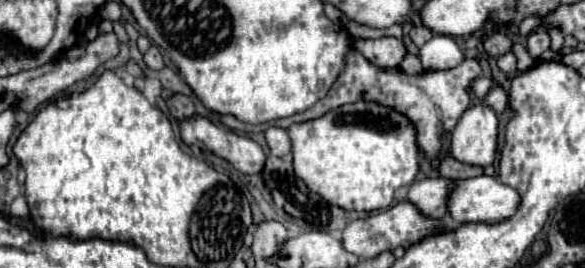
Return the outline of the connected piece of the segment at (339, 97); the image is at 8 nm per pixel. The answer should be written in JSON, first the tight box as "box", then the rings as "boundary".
{"box":[219,48,483,180],"boundary":[[[351,48],[345,54],[345,68],[343,72],[337,76],[337,80],[333,82],[331,90],[327,92],[327,96],[323,100],[319,100],[315,106],[311,106],[309,110],[289,116],[289,118],[281,118],[281,120],[273,120],[273,122],[265,122],[265,124],[247,124],[247,122],[239,122],[235,116],[225,114],[219,116],[219,120],[235,130],[235,132],[243,132],[243,134],[253,134],[253,132],[265,132],[269,126],[277,126],[277,128],[289,128],[293,122],[307,122],[307,120],[315,120],[321,118],[323,114],[327,114],[329,110],[335,110],[343,104],[351,104],[357,100],[367,100],[367,102],[377,102],[381,106],[393,108],[399,114],[407,116],[411,120],[411,124],[415,126],[417,132],[417,146],[419,146],[419,154],[429,158],[429,160],[437,160],[437,170],[441,176],[445,178],[453,178],[453,180],[465,180],[465,178],[473,178],[473,176],[481,176],[483,174],[483,166],[471,166],[471,164],[463,164],[459,160],[455,160],[451,154],[443,154],[441,148],[441,138],[443,136],[451,136],[457,120],[461,118],[461,114],[469,108],[471,104],[471,82],[481,76],[481,66],[477,60],[463,60],[457,68],[451,70],[427,70],[421,74],[405,74],[401,68],[379,68],[371,62],[367,62],[367,58],[363,58],[363,54],[359,54],[359,50]]]}

